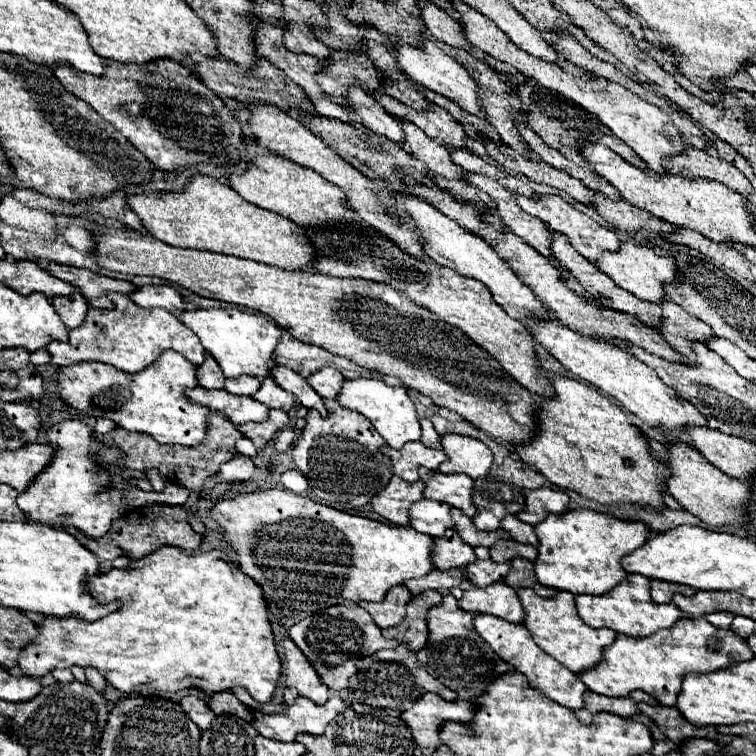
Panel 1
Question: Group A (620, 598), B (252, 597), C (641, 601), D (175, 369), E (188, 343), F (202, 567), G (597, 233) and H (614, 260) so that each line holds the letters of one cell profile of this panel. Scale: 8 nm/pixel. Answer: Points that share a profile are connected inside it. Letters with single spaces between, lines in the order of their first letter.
A C
B F
D
E
G
H

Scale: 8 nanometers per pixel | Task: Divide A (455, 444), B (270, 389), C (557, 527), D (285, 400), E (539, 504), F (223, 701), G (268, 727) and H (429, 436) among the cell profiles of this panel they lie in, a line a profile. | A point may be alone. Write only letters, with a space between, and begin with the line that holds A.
A
B D
C
E
F
G
H

